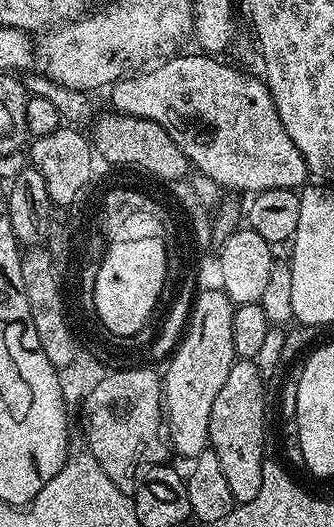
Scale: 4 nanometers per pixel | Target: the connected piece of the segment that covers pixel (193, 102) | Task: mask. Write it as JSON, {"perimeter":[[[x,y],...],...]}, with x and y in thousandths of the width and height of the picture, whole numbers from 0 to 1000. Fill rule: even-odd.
{"perimeter":[[[545,104],[344,152],[326,169],[332,207],[491,239],[572,313],[641,340],[665,361],[704,357],[757,368],[829,357],[901,359],[919,347],[922,321],[886,269],[862,262],[862,247],[838,231],[793,150],[769,152],[689,121],[662,121],[638,104]],[[593,226],[617,233],[620,258],[581,237]]]}

